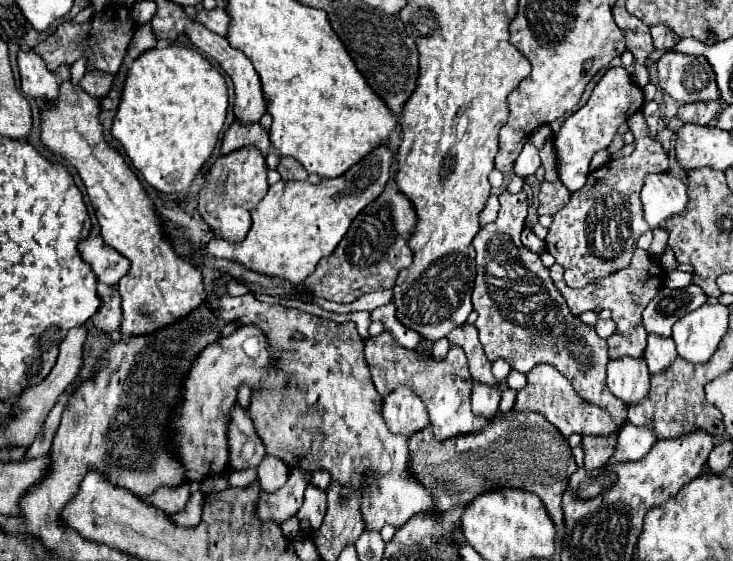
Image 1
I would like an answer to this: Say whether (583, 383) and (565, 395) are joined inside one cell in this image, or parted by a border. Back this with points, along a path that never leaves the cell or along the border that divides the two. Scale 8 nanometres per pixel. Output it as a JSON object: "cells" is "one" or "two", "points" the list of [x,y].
{"cells":"two","points":[[543,363],[556,366],[557,370],[570,380],[570,385],[573,385],[575,392],[581,398],[591,402],[591,404],[607,409],[609,414]]}

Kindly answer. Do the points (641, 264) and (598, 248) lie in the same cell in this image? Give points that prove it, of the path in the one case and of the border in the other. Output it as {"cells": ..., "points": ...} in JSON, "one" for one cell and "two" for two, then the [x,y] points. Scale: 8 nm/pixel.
{"cells":"two","points":[[556,263],[564,268],[564,281],[567,283],[567,286],[581,289],[588,286],[591,282],[626,268],[631,263],[633,254],[638,247]]}

